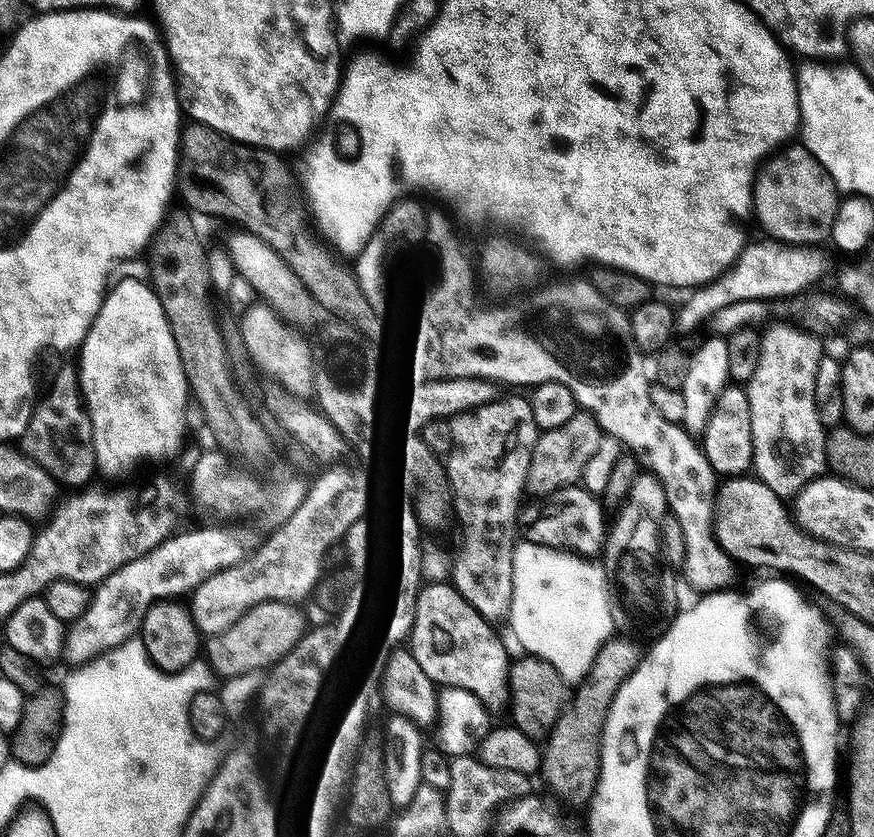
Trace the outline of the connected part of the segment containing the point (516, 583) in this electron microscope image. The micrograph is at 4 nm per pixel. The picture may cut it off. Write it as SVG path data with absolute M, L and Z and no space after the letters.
M519 541L512 555L514 574L510 581L512 596L508 623L516 630L515 643L520 646L528 643L523 650L525 653L532 648L542 648L542 659L554 665L566 682L580 682L588 675L601 649L611 641L608 639L614 630L614 616L608 594L610 578L604 564L595 559L536 542Z

